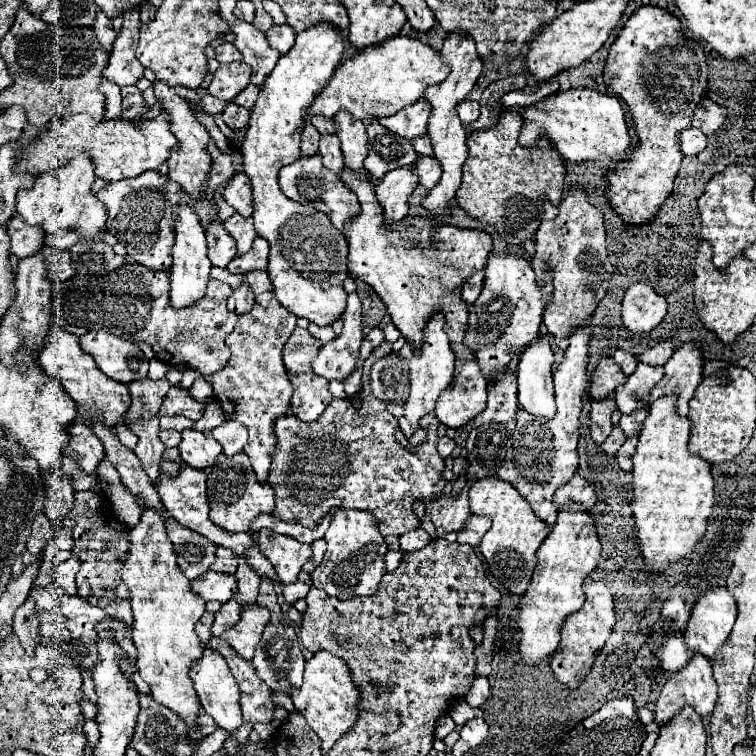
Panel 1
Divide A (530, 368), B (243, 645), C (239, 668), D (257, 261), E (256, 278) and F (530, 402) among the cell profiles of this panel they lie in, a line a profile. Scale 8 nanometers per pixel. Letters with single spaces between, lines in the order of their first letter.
A F
B
C
D
E

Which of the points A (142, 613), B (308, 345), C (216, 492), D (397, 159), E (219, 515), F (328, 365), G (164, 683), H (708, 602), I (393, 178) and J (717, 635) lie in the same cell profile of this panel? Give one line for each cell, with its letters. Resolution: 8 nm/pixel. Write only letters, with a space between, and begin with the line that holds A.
A G
B
C E
D
F
H J
I

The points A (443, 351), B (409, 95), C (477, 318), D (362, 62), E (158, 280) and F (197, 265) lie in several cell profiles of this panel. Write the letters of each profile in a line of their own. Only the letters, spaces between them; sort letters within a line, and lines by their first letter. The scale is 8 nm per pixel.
A
B D
C
E
F

